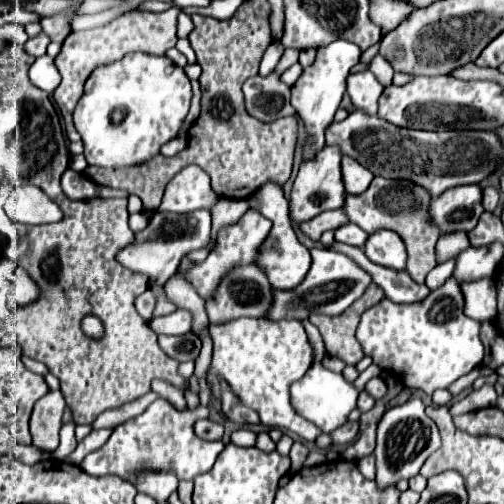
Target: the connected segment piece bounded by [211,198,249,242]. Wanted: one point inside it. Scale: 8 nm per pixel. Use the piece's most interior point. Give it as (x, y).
(227, 211)

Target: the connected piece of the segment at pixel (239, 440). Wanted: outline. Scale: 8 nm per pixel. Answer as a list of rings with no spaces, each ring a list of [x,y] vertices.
[[[237,430],[231,434],[231,442],[239,446],[255,446],[257,434],[253,430]]]

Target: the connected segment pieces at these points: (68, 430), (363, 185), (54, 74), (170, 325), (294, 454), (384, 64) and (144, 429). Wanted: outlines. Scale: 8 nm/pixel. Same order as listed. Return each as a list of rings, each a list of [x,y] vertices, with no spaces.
[[[63,424],[63,428],[61,428],[61,444],[59,444],[59,448],[53,452],[53,456],[55,456],[57,460],[67,460],[67,458],[71,456],[71,452],[75,450],[77,440],[75,440],[73,428],[75,428],[75,424]]]
[[[343,156],[341,166],[347,194],[363,194],[363,190],[367,190],[367,186],[371,184],[373,174],[365,166],[359,166],[359,162],[355,162],[355,158],[351,156]]]
[[[39,56],[35,62],[33,62],[33,66],[31,66],[31,70],[29,70],[29,80],[37,86],[37,88],[41,88],[41,90],[45,90],[47,94],[53,94],[53,90],[59,86],[59,82],[61,82],[61,76],[59,76],[59,70],[57,70],[57,66],[55,66],[55,60],[51,58],[51,56]]]
[[[177,310],[169,316],[159,316],[153,318],[149,324],[157,334],[169,334],[169,336],[177,336],[177,334],[187,334],[191,332],[191,322],[193,316],[187,310]]]
[[[295,442],[293,444],[293,448],[289,452],[289,456],[291,456],[291,474],[297,472],[297,470],[301,470],[303,460],[307,458],[307,454],[309,454],[309,448],[303,442]]]
[[[379,54],[373,58],[373,62],[369,64],[369,70],[377,76],[377,80],[383,84],[383,86],[391,86],[391,82],[393,82],[393,68],[391,68],[391,64],[387,62],[387,60],[383,60]]]
[[[155,400],[143,414],[117,426],[109,442],[87,454],[79,466],[91,476],[117,474],[133,484],[143,472],[173,472],[179,480],[193,480],[195,476],[211,470],[217,456],[225,448],[223,442],[207,442],[195,436],[193,422],[197,418],[209,418],[209,408],[199,406],[195,410],[179,412],[171,402]]]

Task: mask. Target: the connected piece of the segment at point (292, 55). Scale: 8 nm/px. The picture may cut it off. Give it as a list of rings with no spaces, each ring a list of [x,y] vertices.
[[[287,48],[287,50],[285,50],[285,54],[283,54],[283,58],[281,58],[281,62],[277,64],[275,72],[279,72],[279,74],[281,74],[287,66],[295,64],[295,62],[297,62],[297,58],[299,58],[299,50],[295,50],[295,48]]]

